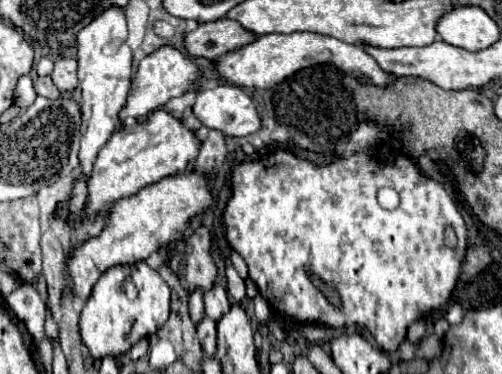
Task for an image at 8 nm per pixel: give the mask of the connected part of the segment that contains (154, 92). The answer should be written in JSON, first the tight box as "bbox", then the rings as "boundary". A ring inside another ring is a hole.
{"bbox":[118,46,198,128],"boundary":[[[162,46],[154,54],[146,56],[140,62],[138,72],[132,80],[132,88],[130,88],[128,98],[126,98],[126,106],[118,114],[120,128],[124,128],[126,118],[142,118],[148,112],[154,112],[160,106],[164,106],[170,98],[182,96],[184,92],[192,90],[192,84],[194,84],[196,76],[198,76],[198,68],[192,64],[192,60],[188,56],[184,56],[180,50],[172,48],[172,46]]]}

